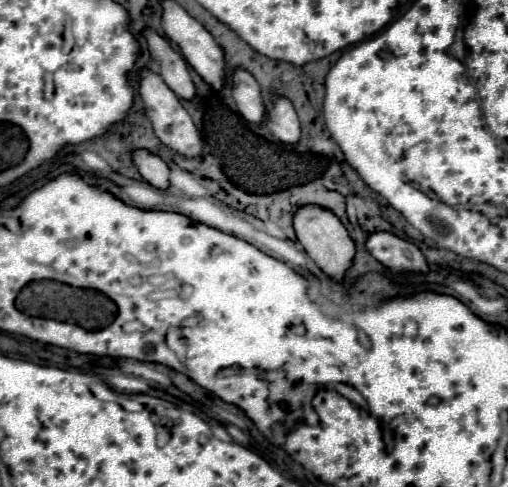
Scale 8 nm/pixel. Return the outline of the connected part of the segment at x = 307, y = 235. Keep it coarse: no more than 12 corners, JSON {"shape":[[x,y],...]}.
{"shape":[[321,205],[293,215],[297,241],[321,271],[341,279],[355,245]]}

